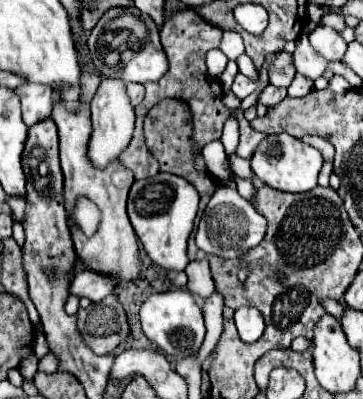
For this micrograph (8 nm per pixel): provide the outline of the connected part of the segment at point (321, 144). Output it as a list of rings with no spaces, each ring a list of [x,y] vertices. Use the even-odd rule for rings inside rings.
[[[304,137],[302,139],[304,143],[308,143],[308,145],[312,145],[312,147],[316,147],[320,153],[322,153],[322,157],[324,157],[324,161],[332,161],[332,157],[334,157],[334,147],[326,141],[326,139],[322,139],[322,137]]]

